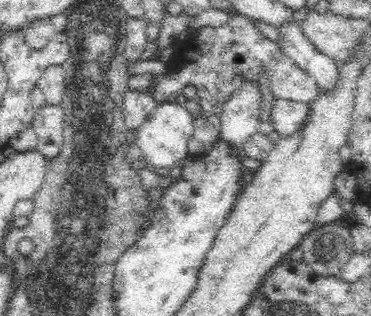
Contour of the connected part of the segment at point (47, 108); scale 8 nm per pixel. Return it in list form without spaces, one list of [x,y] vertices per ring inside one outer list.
[[[46,104],[37,109],[32,126],[37,135],[38,151],[46,158],[57,156],[64,142],[64,112],[61,106]]]

